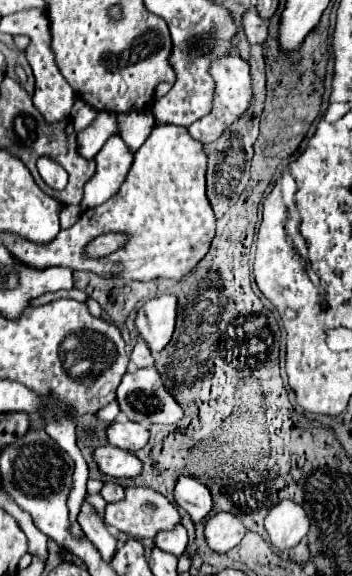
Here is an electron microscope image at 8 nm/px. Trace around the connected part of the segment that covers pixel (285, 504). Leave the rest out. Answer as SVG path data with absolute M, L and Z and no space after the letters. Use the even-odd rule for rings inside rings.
M283 500L275 508L271 508L271 512L267 514L265 530L269 534L271 544L277 550L285 552L297 546L301 538L307 534L309 518L299 504L291 500Z

